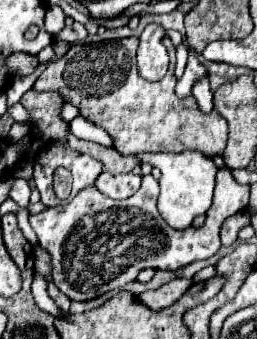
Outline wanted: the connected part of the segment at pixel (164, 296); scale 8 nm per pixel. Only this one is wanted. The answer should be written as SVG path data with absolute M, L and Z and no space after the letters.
M173 278L171 282L163 284L157 290L143 292L139 296L139 300L143 300L143 304L147 304L153 310L161 310L165 306L171 306L175 300L179 300L189 286L191 286L191 280L189 278Z

